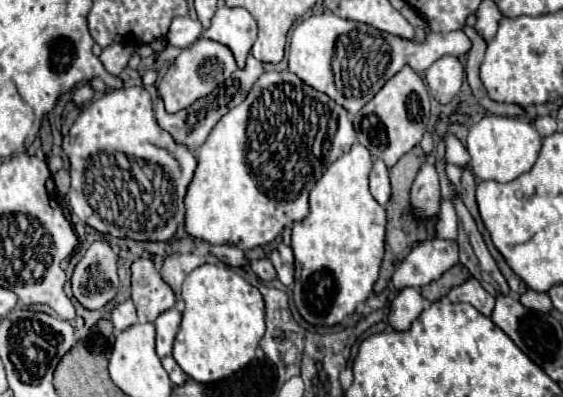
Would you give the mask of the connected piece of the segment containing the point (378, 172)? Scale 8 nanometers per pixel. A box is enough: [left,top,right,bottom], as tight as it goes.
[370,161,390,205]

